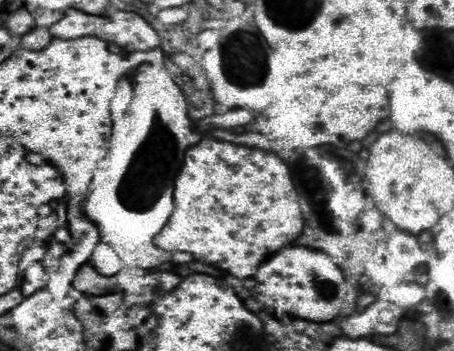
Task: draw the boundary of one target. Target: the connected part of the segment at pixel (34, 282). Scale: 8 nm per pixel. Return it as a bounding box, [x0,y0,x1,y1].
[19,263,47,297]

